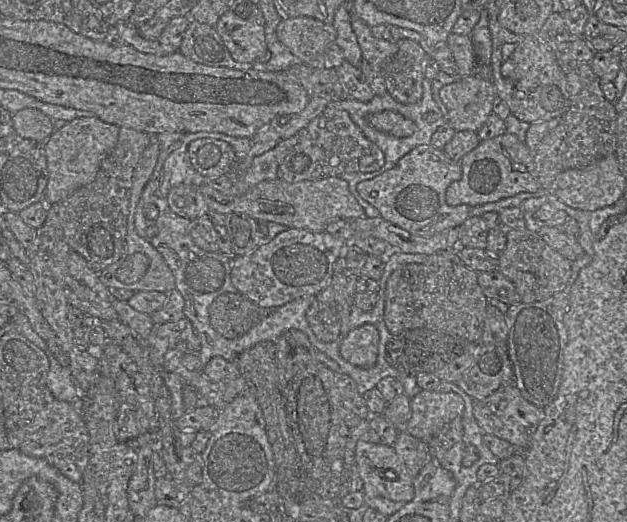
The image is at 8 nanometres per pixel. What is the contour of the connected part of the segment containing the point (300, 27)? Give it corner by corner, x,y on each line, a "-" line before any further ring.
304,16
282,20
276,32
301,64
314,68
325,68
325,48
334,43
337,36
332,24

